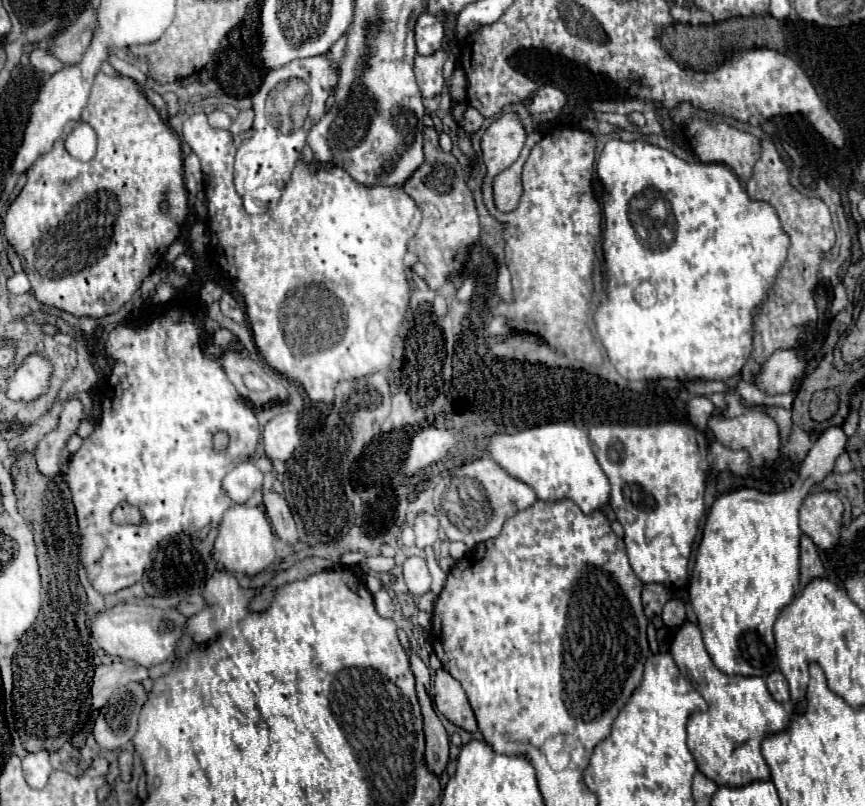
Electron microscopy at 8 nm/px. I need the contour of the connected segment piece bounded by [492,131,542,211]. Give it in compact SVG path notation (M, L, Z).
M538 131L530 133L528 139L526 139L526 145L520 153L520 157L504 171L500 171L496 177L494 177L494 183L492 183L492 191L494 191L494 203L496 203L496 209L498 211L514 211L518 201L520 201L520 195L522 195L522 183L520 183L520 173L522 173L522 165L524 161L528 159L532 147L538 143L542 135Z

